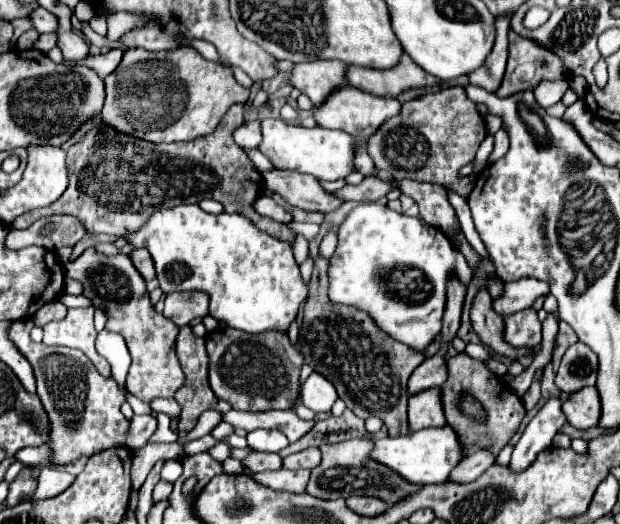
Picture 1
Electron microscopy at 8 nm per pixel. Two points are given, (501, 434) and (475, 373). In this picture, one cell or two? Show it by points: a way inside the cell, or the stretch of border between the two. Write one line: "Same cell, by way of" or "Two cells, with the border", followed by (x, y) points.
Same cell, by way of (493, 422)

